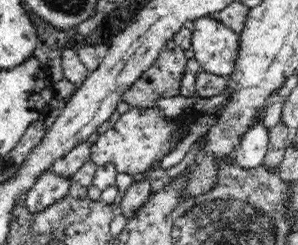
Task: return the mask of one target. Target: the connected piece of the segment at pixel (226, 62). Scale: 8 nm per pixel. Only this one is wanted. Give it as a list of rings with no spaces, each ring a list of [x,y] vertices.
[[[209,16],[193,21],[191,46],[203,72],[229,78],[236,69],[239,34]]]

